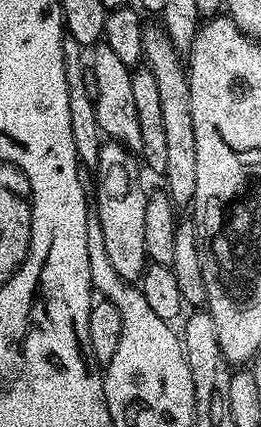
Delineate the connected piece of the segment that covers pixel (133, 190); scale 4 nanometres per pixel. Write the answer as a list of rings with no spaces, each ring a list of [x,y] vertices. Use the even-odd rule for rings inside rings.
[[[106,140],[99,148],[96,172],[98,172],[96,213],[100,232],[104,236],[104,252],[108,252],[112,268],[116,268],[116,272],[125,282],[137,283],[148,265],[144,242],[144,212],[148,190],[142,187],[143,167],[135,151],[126,149],[119,142]]]

